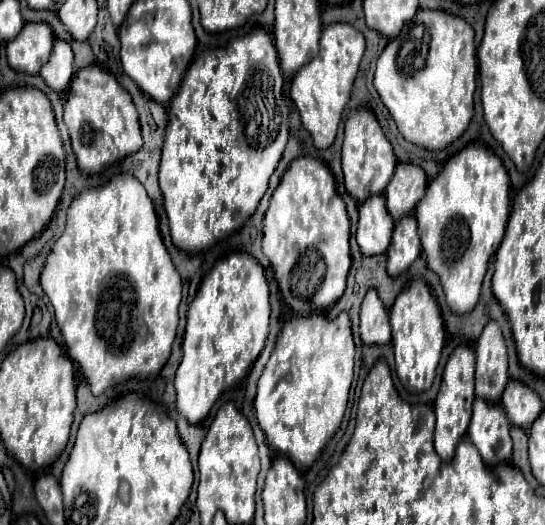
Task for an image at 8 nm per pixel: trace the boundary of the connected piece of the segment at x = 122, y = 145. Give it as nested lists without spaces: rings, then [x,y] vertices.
[[[98,64],[80,68],[74,74],[64,104],[64,124],[78,158],[78,168],[82,172],[96,174],[142,146],[140,124],[130,94],[122,90],[116,78]]]

